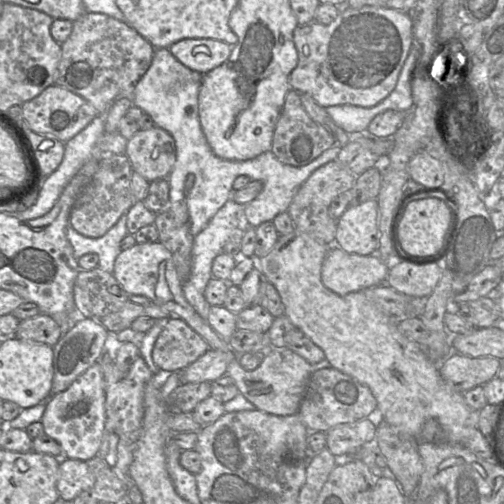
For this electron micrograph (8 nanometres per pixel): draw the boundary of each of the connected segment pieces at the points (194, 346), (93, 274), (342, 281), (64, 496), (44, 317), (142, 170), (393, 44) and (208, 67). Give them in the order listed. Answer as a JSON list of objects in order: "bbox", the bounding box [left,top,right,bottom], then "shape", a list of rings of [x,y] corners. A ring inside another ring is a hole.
[{"bbox":[152,317,208,372],"shape":[[[170,317],[156,339],[152,359],[160,371],[180,372],[208,349],[207,342],[184,320]]]},{"bbox":[73,267,129,320],"shape":[[[96,267],[78,271],[73,300],[78,317],[99,320],[121,309],[129,301],[129,295],[111,273]]]},{"bbox":[321,245,391,295],"shape":[[[333,245],[323,261],[321,279],[324,286],[332,292],[346,295],[385,283],[391,264],[383,262],[376,254],[351,254]]]},{"bbox":[56,458,95,503],"shape":[[[60,458],[56,488],[60,499],[58,503],[72,503],[83,491],[94,486],[95,477],[86,461]]]},{"bbox":[16,314,62,347],"shape":[[[39,314],[21,320],[17,327],[16,338],[25,341],[36,341],[53,347],[62,337],[58,323],[47,314]]]},{"bbox":[125,127,176,182],"shape":[[[160,127],[140,129],[127,141],[125,154],[132,170],[152,182],[167,178],[172,171],[176,161],[175,141]]]},{"bbox":[290,6,414,107],"shape":[[[377,6],[349,8],[339,13],[329,25],[312,21],[294,30],[298,65],[290,74],[291,89],[310,95],[321,107],[354,105],[373,107],[383,101],[395,88],[401,70],[414,45],[413,21],[410,14]]]},{"bbox":[169,39,234,75],"shape":[[[183,39],[169,47],[177,60],[189,69],[205,75],[221,66],[234,46],[216,39]]]}]

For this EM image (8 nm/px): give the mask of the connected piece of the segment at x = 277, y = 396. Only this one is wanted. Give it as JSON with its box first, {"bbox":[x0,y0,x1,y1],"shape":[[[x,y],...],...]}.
{"bbox":[226,348,312,416],"shape":[[[269,348],[256,369],[245,370],[238,359],[233,359],[227,367],[226,375],[234,380],[239,392],[256,409],[273,415],[287,416],[296,414],[299,410],[312,374],[310,366],[308,361],[292,350]]]}

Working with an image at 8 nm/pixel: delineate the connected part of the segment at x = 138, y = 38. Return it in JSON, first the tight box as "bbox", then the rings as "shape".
{"bbox":[55,12,156,115],"shape":[[[87,12],[73,22],[68,39],[61,45],[62,57],[58,65],[55,84],[88,101],[98,115],[105,115],[111,104],[119,97],[131,97],[138,81],[152,64],[156,49],[126,22],[101,13]]]}

